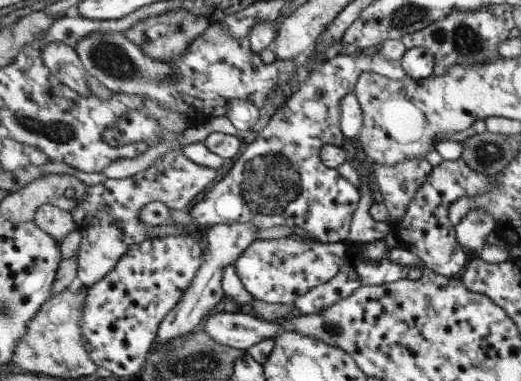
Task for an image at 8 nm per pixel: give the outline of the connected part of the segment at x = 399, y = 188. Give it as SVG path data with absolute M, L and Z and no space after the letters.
M423 158L396 163L393 167L373 166L373 169L382 204L389 211L388 221L397 223L433 167Z

